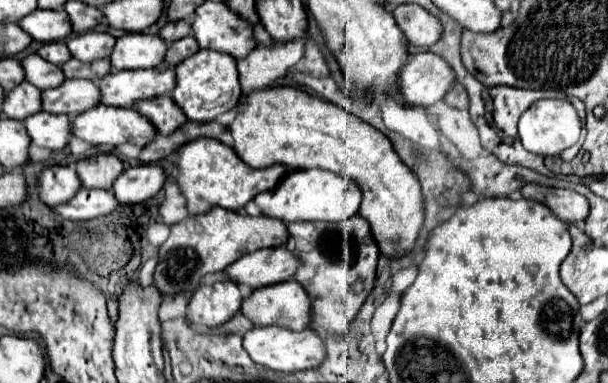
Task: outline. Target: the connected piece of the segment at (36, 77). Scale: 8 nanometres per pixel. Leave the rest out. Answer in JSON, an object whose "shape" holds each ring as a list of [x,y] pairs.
{"shape":[[[28,55],[22,59],[22,67],[26,73],[26,81],[36,85],[38,89],[56,89],[56,85],[64,83],[64,73],[60,73],[58,65],[44,61],[38,55]]]}

